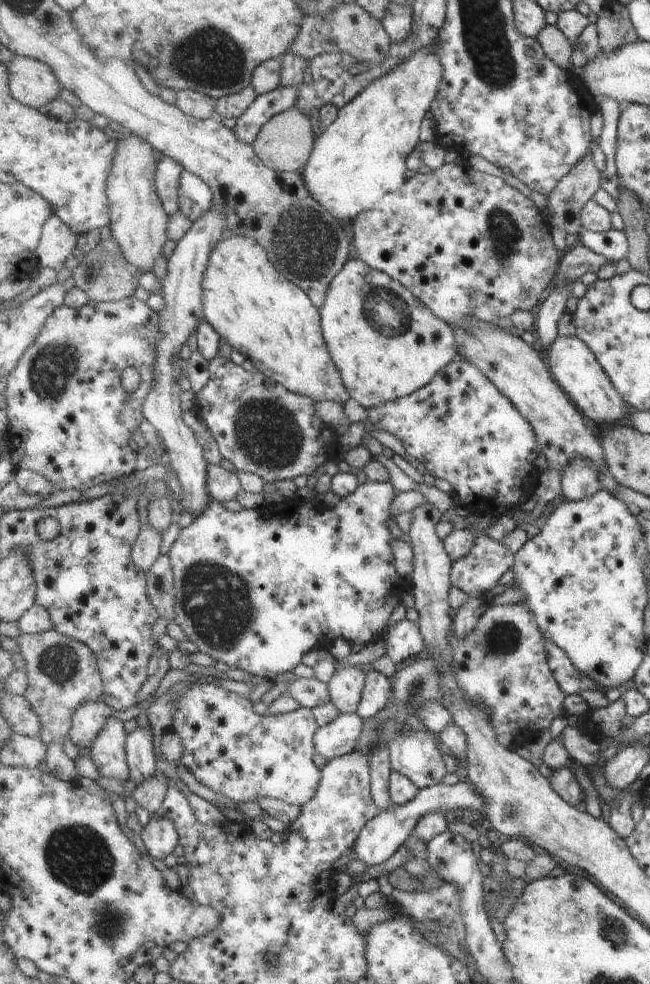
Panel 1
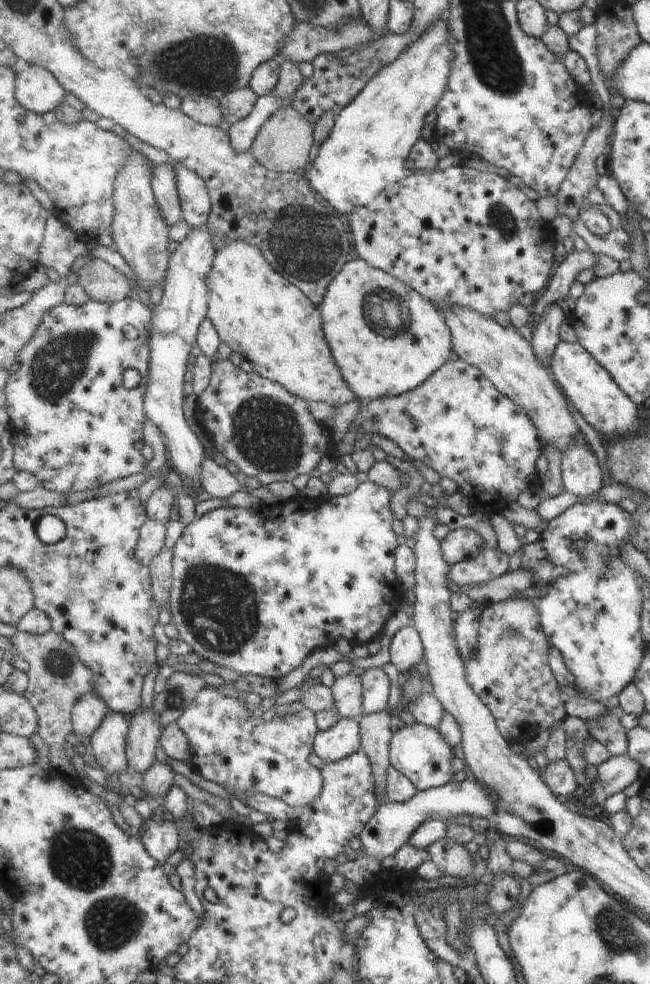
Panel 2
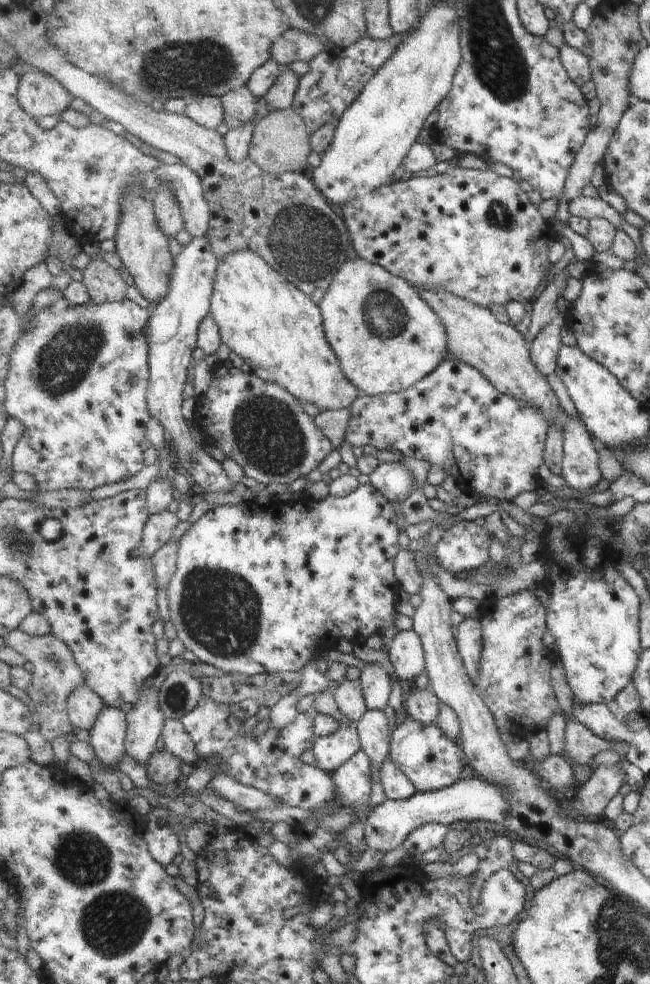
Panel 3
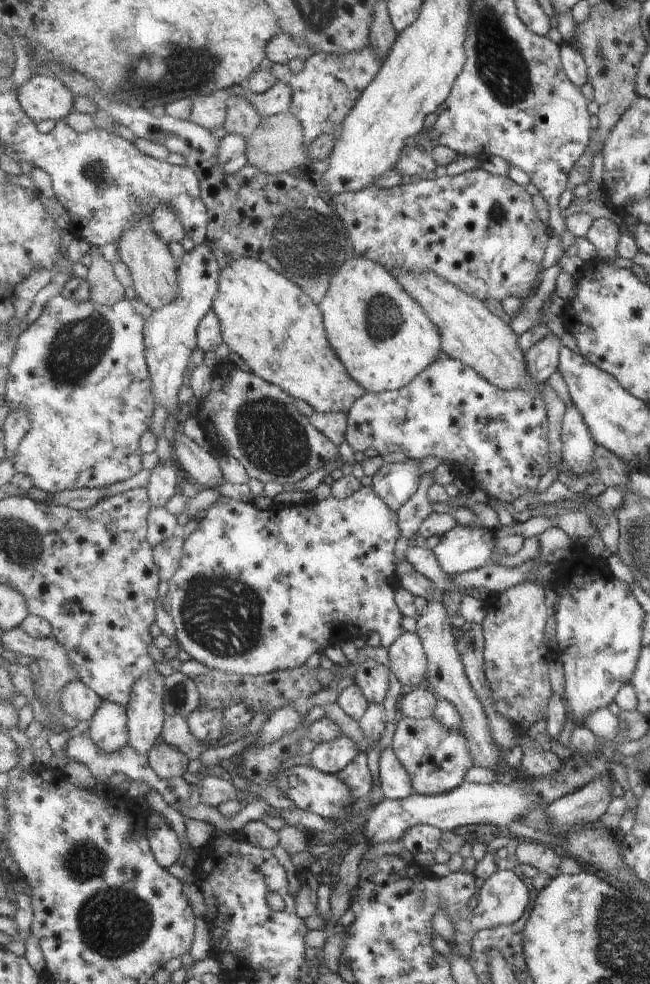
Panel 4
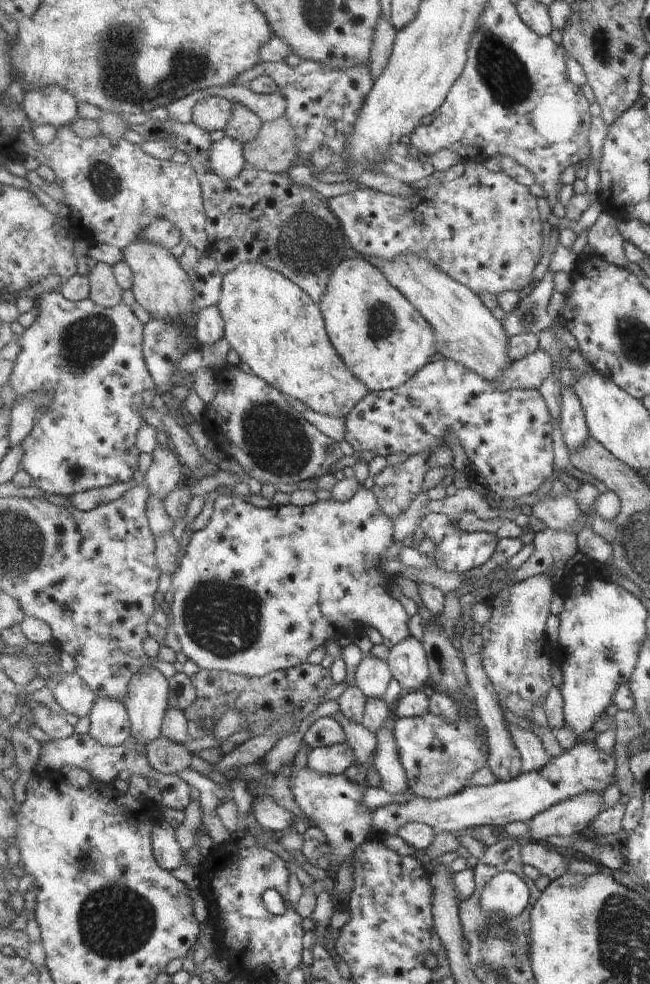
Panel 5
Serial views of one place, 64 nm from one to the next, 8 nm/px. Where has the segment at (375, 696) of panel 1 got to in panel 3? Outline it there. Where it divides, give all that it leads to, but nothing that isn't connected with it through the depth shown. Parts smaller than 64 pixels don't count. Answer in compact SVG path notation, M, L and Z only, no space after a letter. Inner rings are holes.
M367 663L361 668L359 680L369 709L385 708L391 696L392 679L378 663Z

